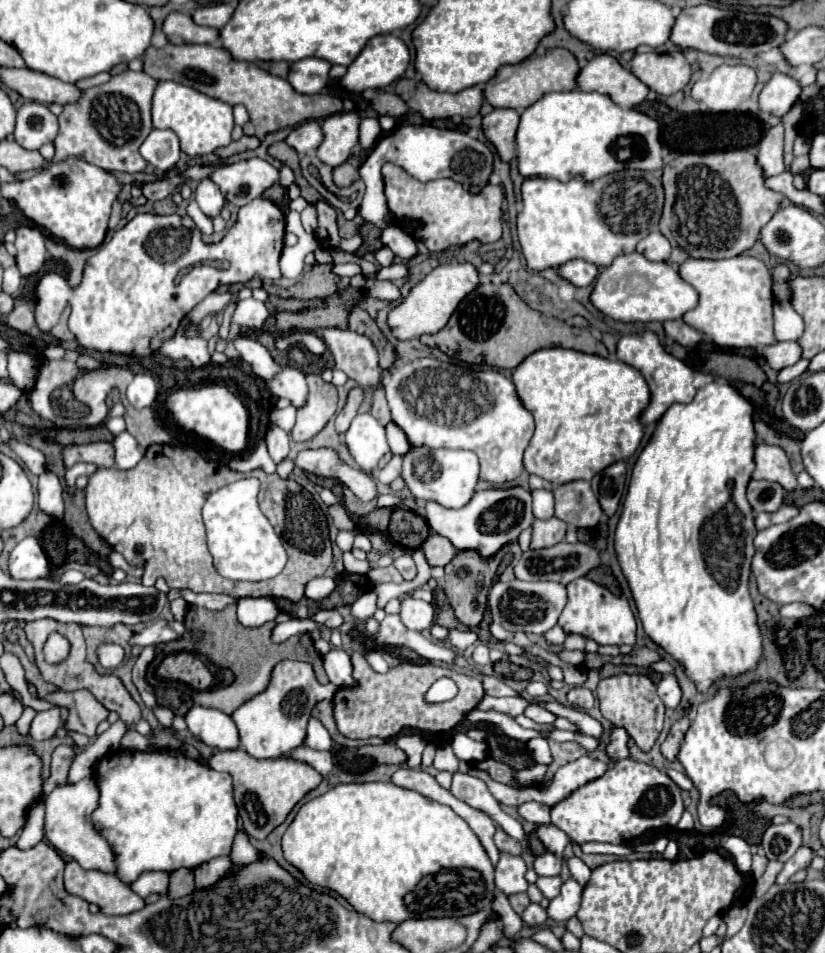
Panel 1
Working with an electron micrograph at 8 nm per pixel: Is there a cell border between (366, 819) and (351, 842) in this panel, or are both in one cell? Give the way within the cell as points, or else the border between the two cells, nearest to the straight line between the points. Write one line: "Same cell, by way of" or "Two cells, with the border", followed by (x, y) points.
Same cell, by way of (366, 836)

